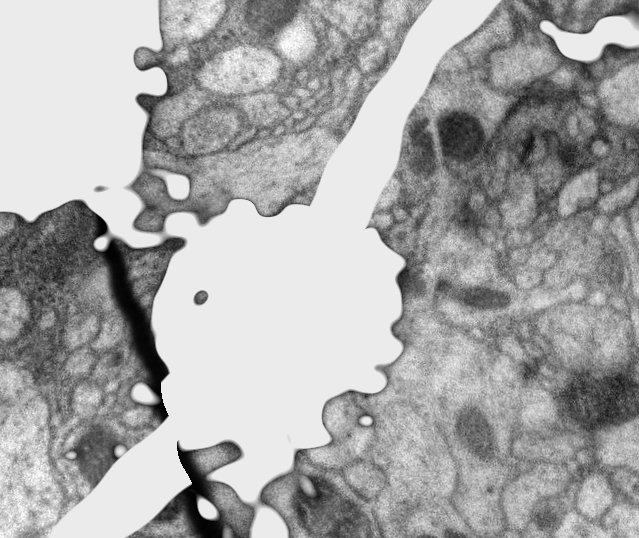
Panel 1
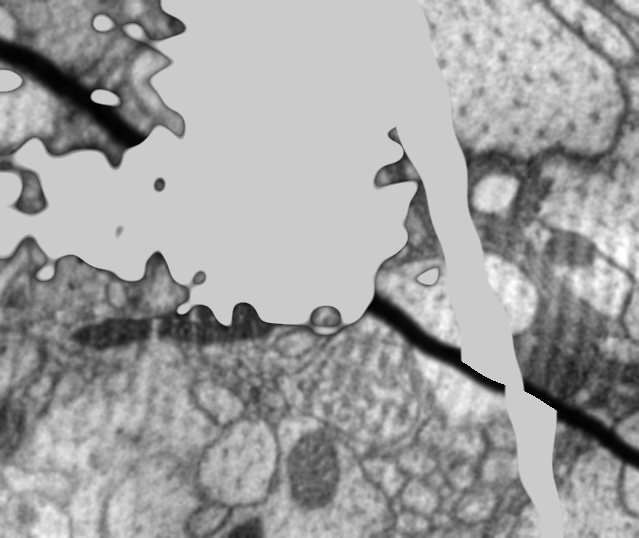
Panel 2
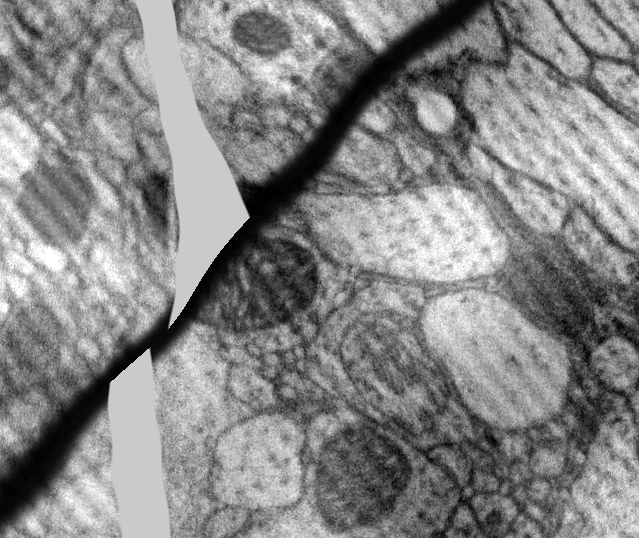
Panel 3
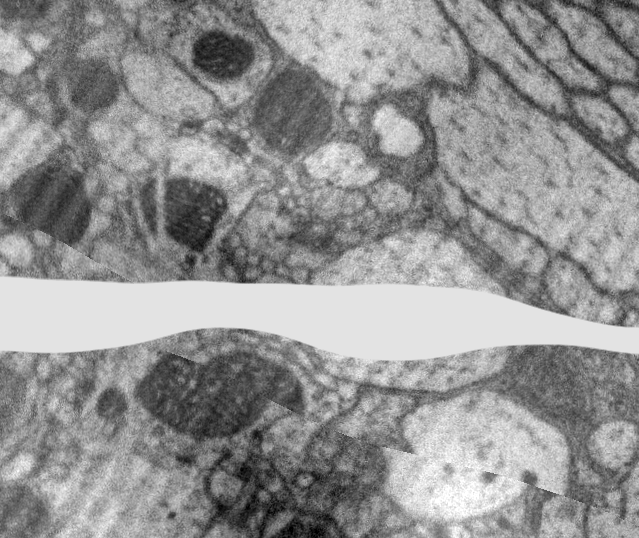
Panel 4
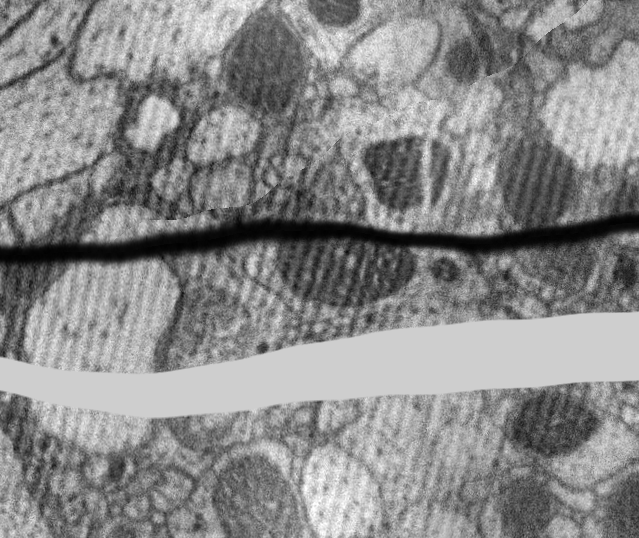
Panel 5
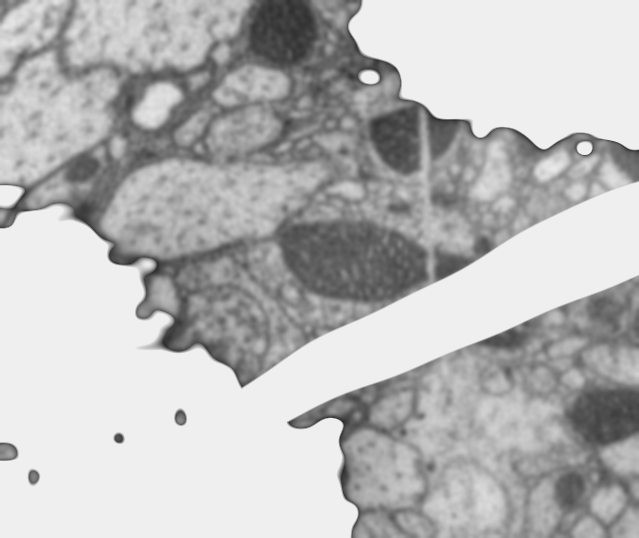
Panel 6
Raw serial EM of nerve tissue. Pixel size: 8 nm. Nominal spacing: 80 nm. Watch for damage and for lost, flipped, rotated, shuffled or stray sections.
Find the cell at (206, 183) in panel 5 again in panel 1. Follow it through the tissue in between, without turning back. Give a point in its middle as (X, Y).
(214, 127)

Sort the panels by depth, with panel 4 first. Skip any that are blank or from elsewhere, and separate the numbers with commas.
4, 5, 3, 6, 2, 1

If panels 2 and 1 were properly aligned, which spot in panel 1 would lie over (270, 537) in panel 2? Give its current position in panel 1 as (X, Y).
(292, 504)

